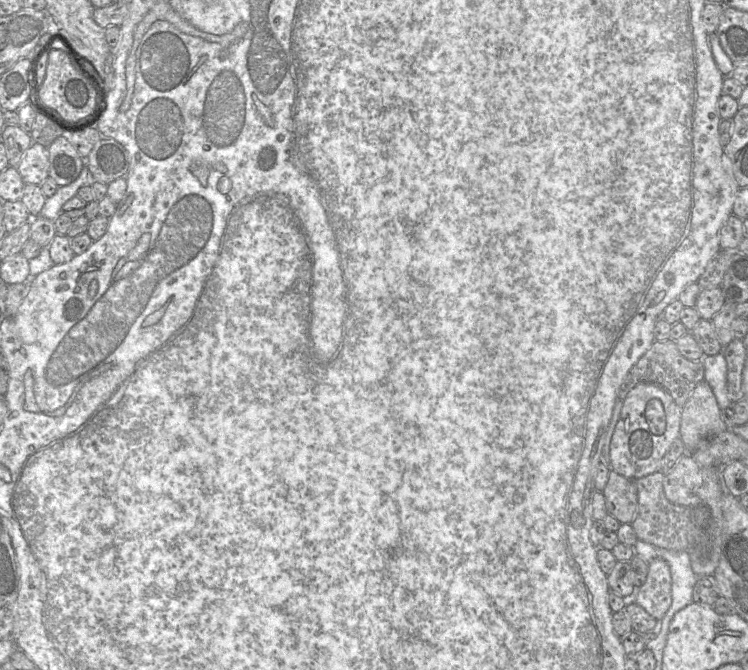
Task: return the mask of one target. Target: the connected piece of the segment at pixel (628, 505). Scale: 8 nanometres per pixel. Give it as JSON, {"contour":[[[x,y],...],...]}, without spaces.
{"contour":[[[611,469],[602,493],[608,514],[615,517],[620,524],[631,524],[638,509],[635,481]]]}

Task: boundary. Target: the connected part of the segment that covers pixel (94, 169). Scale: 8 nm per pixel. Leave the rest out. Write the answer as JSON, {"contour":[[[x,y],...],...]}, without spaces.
{"contour":[[[101,137],[85,160],[92,181],[110,184],[118,178],[125,178],[129,169],[129,155],[124,146],[113,138]]]}

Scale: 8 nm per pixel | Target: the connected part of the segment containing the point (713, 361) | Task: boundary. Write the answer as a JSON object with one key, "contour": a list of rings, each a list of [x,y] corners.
{"contour":[[[722,352],[704,356],[704,380],[710,385],[719,407],[731,407],[732,402],[727,396],[727,362]]]}

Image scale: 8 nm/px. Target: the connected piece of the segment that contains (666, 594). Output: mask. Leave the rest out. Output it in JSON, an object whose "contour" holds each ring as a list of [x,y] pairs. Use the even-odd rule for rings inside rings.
{"contour":[[[656,558],[648,563],[644,584],[637,588],[635,603],[656,620],[661,620],[671,606],[671,572],[668,563]]]}

